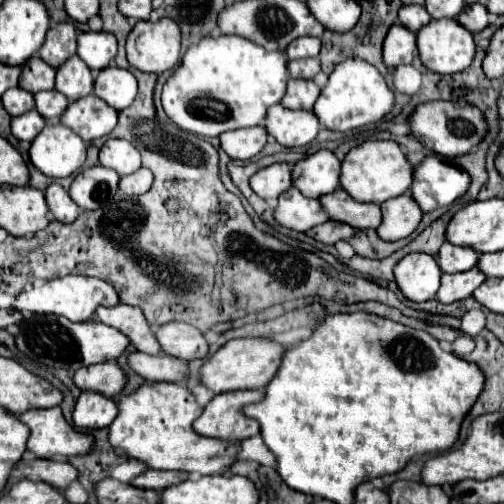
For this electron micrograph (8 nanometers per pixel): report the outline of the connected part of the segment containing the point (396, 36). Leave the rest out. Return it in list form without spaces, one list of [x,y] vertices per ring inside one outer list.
[[[392,25],[384,39],[384,63],[398,67],[412,63],[416,57],[416,35],[402,25]]]

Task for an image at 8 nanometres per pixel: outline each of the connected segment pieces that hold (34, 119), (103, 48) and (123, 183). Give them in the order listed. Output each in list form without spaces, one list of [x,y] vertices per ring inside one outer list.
[[[36,109],[20,115],[20,117],[12,117],[12,135],[20,141],[34,141],[34,137],[44,129],[44,117],[40,117],[40,113]]]
[[[86,31],[78,35],[78,57],[92,69],[100,71],[116,57],[116,37],[108,31]]]
[[[140,167],[136,173],[120,179],[120,191],[126,195],[142,195],[152,187],[152,171]]]

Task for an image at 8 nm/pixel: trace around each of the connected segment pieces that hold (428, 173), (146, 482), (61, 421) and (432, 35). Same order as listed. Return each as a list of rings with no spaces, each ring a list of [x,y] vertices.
[[[428,155],[416,165],[412,197],[424,213],[430,213],[438,207],[452,205],[458,197],[466,195],[470,181],[472,179],[464,169]]]
[[[148,469],[148,471],[140,473],[136,479],[132,479],[130,483],[134,487],[140,487],[140,489],[162,491],[170,485],[184,481],[184,479],[188,479],[188,473],[184,473],[184,471],[154,471],[154,469]]]
[[[60,407],[52,409],[32,409],[18,419],[30,427],[30,437],[28,437],[28,451],[34,453],[36,457],[68,457],[68,455],[82,455],[88,453],[92,447],[92,437],[86,433],[78,433],[72,429]]]
[[[432,19],[416,35],[422,63],[440,75],[466,71],[476,55],[472,33],[456,19]]]

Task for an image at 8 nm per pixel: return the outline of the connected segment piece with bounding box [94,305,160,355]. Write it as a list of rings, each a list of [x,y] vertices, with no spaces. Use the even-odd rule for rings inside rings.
[[[130,305],[98,307],[96,313],[94,313],[94,319],[104,323],[104,325],[110,325],[110,327],[122,331],[130,339],[130,345],[136,351],[150,353],[150,355],[160,353],[160,345],[156,343],[154,333],[148,327],[140,307],[130,307]]]

